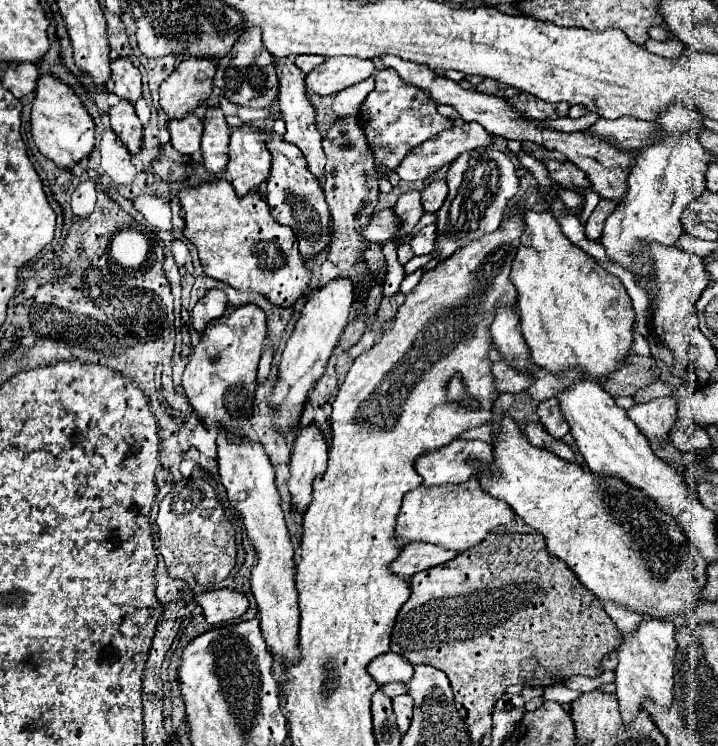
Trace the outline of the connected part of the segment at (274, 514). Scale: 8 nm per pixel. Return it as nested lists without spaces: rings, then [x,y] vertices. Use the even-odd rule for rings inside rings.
[[[218,434],[218,468],[220,480],[228,492],[230,506],[240,514],[248,532],[248,540],[254,546],[258,558],[252,568],[250,584],[260,612],[260,628],[264,640],[274,656],[284,662],[296,662],[298,652],[298,600],[294,586],[294,548],[288,536],[284,514],[280,508],[280,494],[274,484],[272,464],[260,444],[248,440],[230,444],[226,436]]]

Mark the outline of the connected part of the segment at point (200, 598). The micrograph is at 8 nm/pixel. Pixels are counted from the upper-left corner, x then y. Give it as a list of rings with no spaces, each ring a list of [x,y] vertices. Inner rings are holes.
[[[228,588],[202,592],[196,596],[196,602],[202,606],[202,614],[210,624],[236,620],[248,610],[246,596],[242,592],[228,590]]]

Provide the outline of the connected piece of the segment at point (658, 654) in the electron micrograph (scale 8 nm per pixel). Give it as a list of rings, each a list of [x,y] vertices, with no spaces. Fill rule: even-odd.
[[[644,616],[638,628],[630,634],[622,634],[622,644],[616,650],[618,668],[616,672],[616,696],[620,704],[620,714],[624,722],[632,722],[642,708],[644,698],[652,698],[660,706],[670,706],[672,702],[672,674],[676,658],[674,622],[664,622],[660,618]]]

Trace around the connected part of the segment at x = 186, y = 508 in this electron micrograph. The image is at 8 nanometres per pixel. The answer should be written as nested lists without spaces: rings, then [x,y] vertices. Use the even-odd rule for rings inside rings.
[[[190,476],[182,482],[176,482],[174,488],[160,502],[160,512],[156,516],[156,524],[158,524],[158,536],[160,536],[160,554],[168,566],[168,574],[172,578],[190,578],[190,572],[194,572],[196,580],[200,584],[210,584],[212,578],[218,578],[218,582],[222,582],[234,568],[236,544],[234,544],[234,526],[226,518],[224,508],[220,506],[212,484],[202,482],[202,480],[204,478]]]

